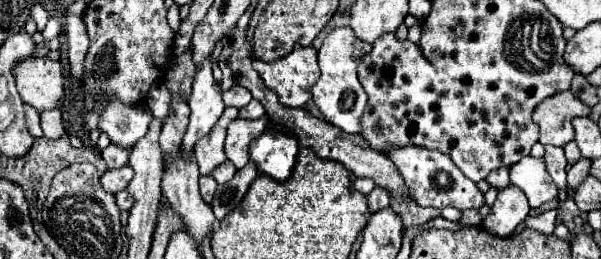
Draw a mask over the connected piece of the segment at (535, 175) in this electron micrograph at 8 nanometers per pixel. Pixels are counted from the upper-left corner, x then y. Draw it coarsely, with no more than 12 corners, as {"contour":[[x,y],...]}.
{"contour":[[524,156],[510,182],[532,208],[558,198],[542,158]]}

